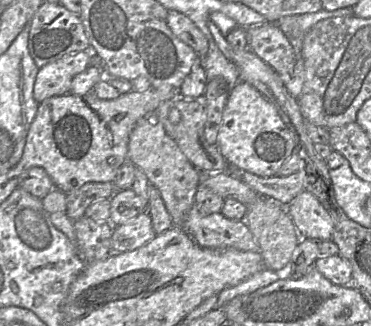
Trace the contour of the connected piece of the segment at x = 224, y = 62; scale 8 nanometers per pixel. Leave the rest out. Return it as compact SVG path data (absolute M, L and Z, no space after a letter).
M204 32L203 34L206 36L209 45L207 53L202 57L206 79L208 81L222 77L231 90L240 81L238 69L233 62L222 54L212 36L207 36Z

